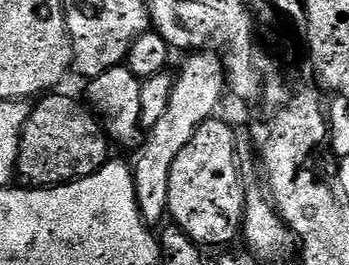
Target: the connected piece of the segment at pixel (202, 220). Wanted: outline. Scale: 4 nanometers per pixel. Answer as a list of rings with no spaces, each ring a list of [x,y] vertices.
[[[220,117],[207,119],[170,165],[168,214],[171,222],[176,222],[173,224],[201,249],[224,247],[242,235],[246,187],[240,184],[236,168],[235,139],[230,124],[223,123]]]

